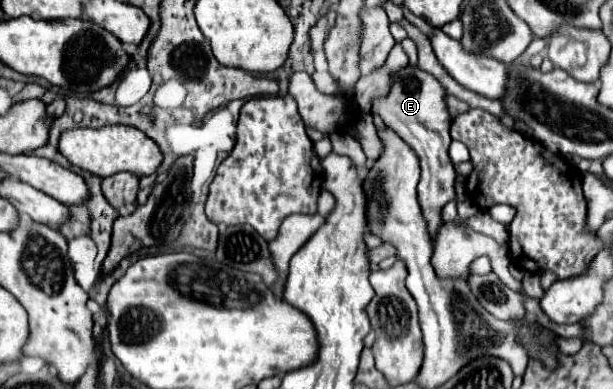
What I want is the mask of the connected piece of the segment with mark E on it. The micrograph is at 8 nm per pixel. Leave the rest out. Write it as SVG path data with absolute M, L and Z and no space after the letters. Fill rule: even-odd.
M406 65L396 73L392 73L390 91L372 101L372 111L378 113L386 125L398 129L400 135L418 153L422 167L422 177L418 183L418 203L422 207L422 215L432 239L438 233L438 227L442 225L442 207L456 195L454 185L458 177L454 165L448 159L448 147L452 139L450 139L450 115L444 103L444 95L446 91L430 73Z

